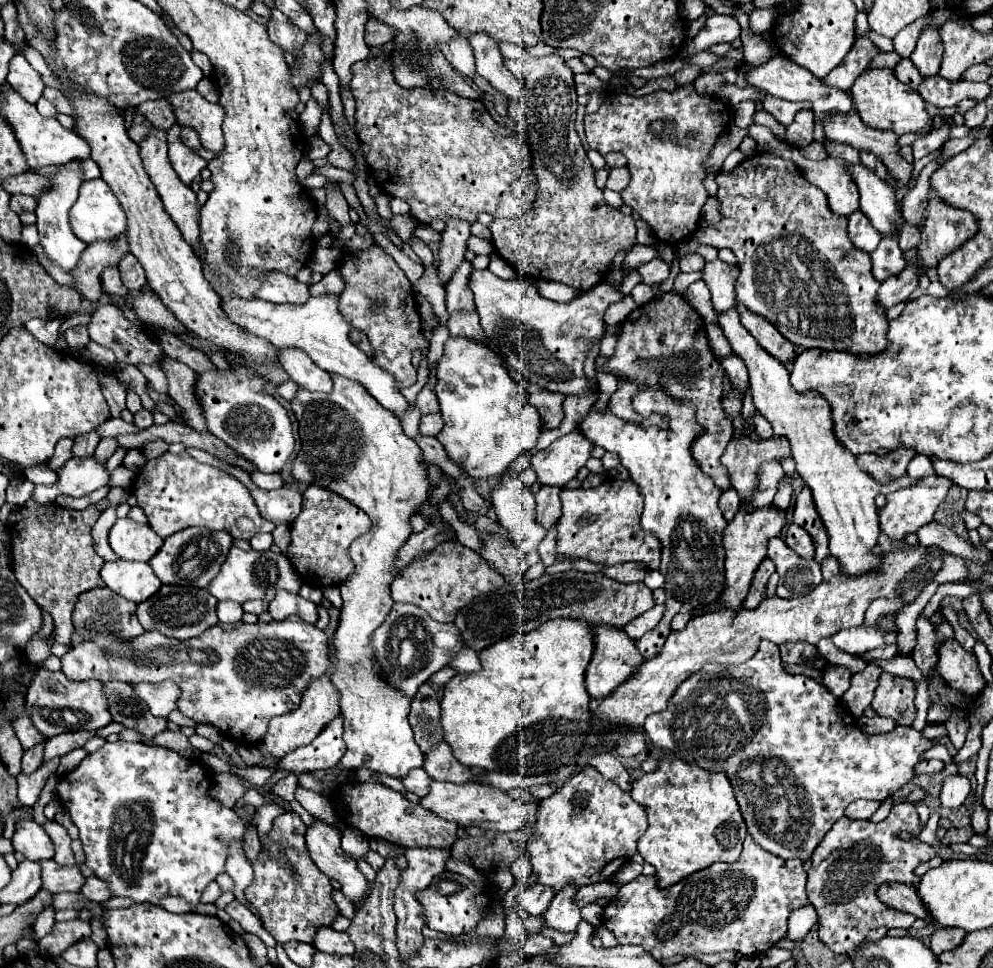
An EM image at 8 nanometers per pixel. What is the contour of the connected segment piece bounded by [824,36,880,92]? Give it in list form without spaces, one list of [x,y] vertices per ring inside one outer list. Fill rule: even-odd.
[[[860,36],[852,50],[848,52],[848,56],[842,60],[842,64],[838,68],[834,68],[826,78],[824,78],[824,84],[830,84],[832,88],[838,88],[838,90],[844,90],[848,92],[850,86],[854,84],[854,80],[866,70],[866,66],[870,64],[870,60],[878,54],[880,50],[872,44],[870,38],[864,38]]]

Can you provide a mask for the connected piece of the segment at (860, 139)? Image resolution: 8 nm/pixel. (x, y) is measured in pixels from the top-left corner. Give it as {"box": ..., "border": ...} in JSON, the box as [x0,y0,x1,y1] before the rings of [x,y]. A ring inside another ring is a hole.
{"box":[824,112,910,188],"border":[[[850,112],[848,116],[826,116],[824,118],[824,132],[828,138],[846,142],[854,146],[856,150],[870,150],[876,154],[886,168],[898,178],[896,188],[906,186],[906,180],[910,180],[910,166],[900,154],[896,146],[896,134],[890,132],[878,132],[870,130],[868,126],[862,126],[856,112]]]}

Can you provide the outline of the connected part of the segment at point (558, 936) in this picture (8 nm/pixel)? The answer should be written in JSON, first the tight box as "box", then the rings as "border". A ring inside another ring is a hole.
{"box":[541,925,576,945],"border":[[[544,925],[541,929],[541,933],[544,936],[552,939],[554,941],[554,943],[556,943],[558,945],[562,945],[562,944],[571,942],[574,939],[574,936],[576,935],[576,931],[564,934],[564,933],[558,932],[556,930],[552,930],[551,928],[548,928]]]}

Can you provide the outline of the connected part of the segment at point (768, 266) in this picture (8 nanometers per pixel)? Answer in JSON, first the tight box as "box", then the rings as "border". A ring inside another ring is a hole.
{"box":[696,153,888,354],"border":[[[757,153],[745,158],[734,174],[720,172],[716,184],[722,220],[708,226],[696,240],[718,250],[730,248],[736,254],[740,262],[740,276],[736,280],[738,302],[744,302],[748,310],[774,322],[784,338],[802,348],[844,350],[852,354],[876,354],[886,348],[888,320],[874,302],[880,284],[874,282],[874,276],[870,274],[870,256],[850,246],[846,240],[846,220],[830,214],[826,194],[802,178],[802,172],[794,162],[776,154]]]}

